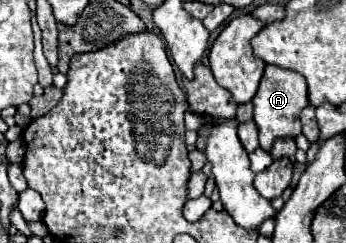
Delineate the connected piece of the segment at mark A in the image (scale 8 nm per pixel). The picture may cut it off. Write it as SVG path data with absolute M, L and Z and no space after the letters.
M266 65L264 75L260 79L258 93L252 99L254 103L254 123L260 131L260 147L270 151L272 141L276 137L296 137L302 129L300 125L300 111L308 105L308 85L306 79L296 71L286 71L282 67Z

